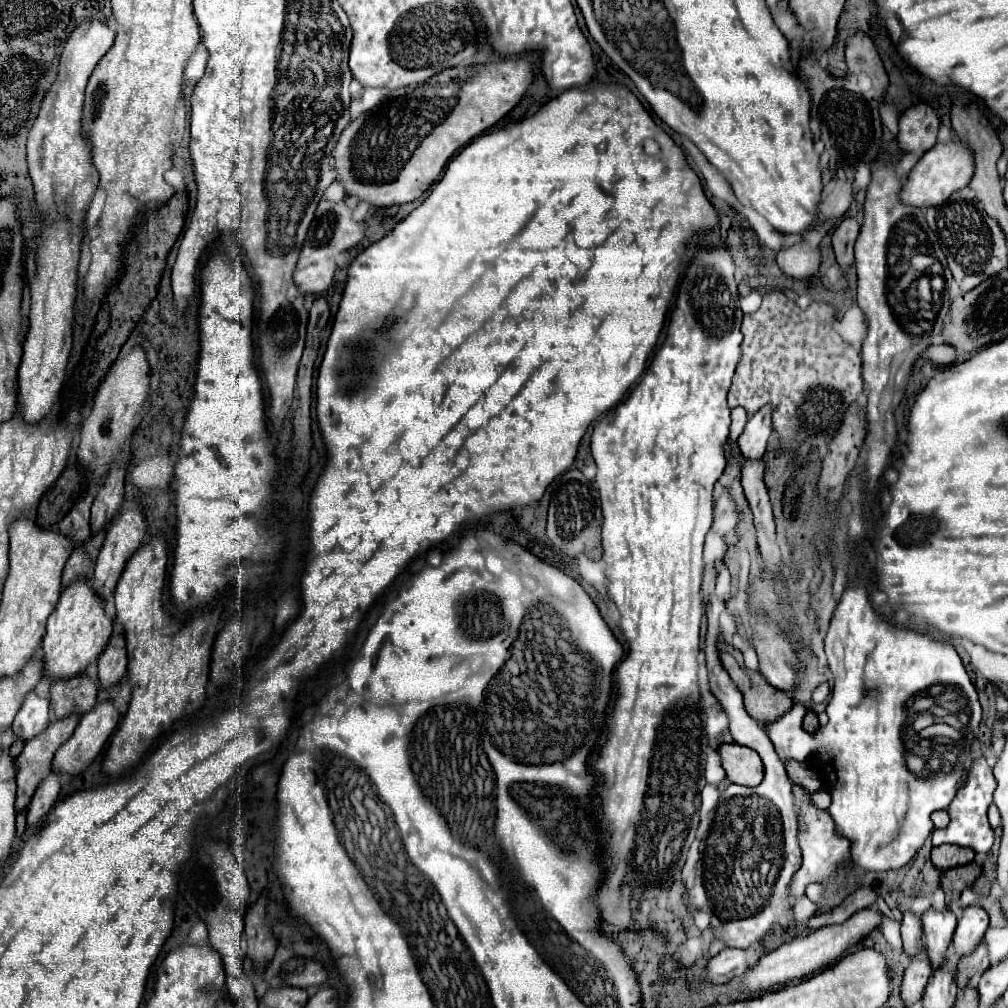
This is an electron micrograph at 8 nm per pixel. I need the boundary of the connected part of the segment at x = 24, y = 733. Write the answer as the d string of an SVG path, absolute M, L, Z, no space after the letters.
M35 691L25 695L21 709L13 721L13 733L21 739L33 739L49 723L49 699L39 697Z

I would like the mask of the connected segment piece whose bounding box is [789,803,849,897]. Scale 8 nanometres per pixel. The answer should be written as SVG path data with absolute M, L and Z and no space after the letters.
M809 803L807 807L801 807L799 809L799 815L801 815L801 835L799 835L799 843L801 843L801 851L803 851L803 865L801 869L797 871L797 875L793 877L791 881L791 897L799 897L805 893L805 887L809 883L815 883L815 881L825 881L835 869L839 863L847 861L849 859L849 841L839 837L833 829L835 829L835 823L833 819L829 817L827 811L821 811L817 809L813 803Z

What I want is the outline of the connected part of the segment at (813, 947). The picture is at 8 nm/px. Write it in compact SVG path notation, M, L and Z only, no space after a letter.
M867 907L867 909L861 909L855 915L851 915L841 925L827 925L827 927L821 927L817 931L811 931L807 937L791 939L791 941L783 943L781 947L777 947L775 951L763 955L755 967L749 967L741 977L741 989L747 993L769 991L773 987L787 985L789 981L797 981L797 979L803 979L803 977L815 973L815 971L821 971L827 965L835 963L851 947L851 935L853 935L853 945L857 945L861 939L865 939L881 923L881 919L883 919L883 915L879 909Z

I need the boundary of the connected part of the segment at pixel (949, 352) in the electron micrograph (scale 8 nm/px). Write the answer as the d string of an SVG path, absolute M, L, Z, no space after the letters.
M933 345L921 355L921 361L931 363L933 367L951 365L951 363L955 363L955 349L947 347L947 345Z

